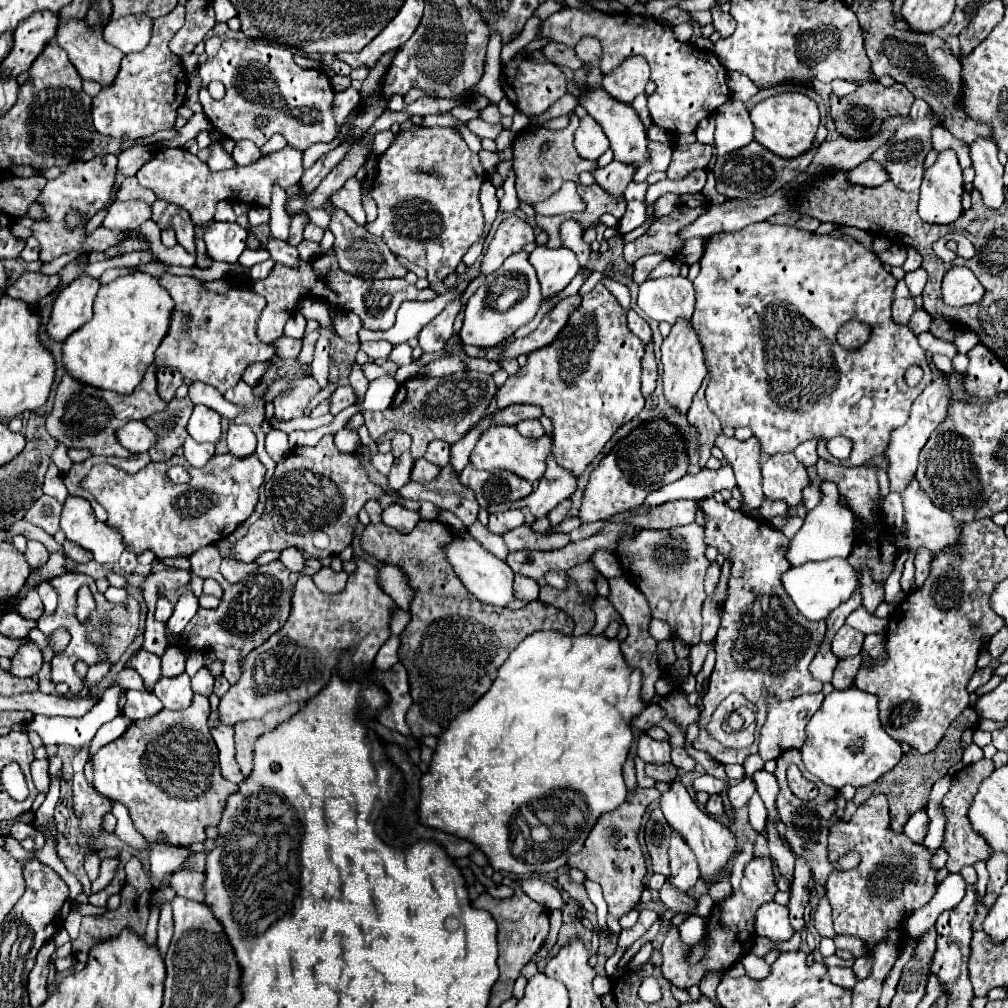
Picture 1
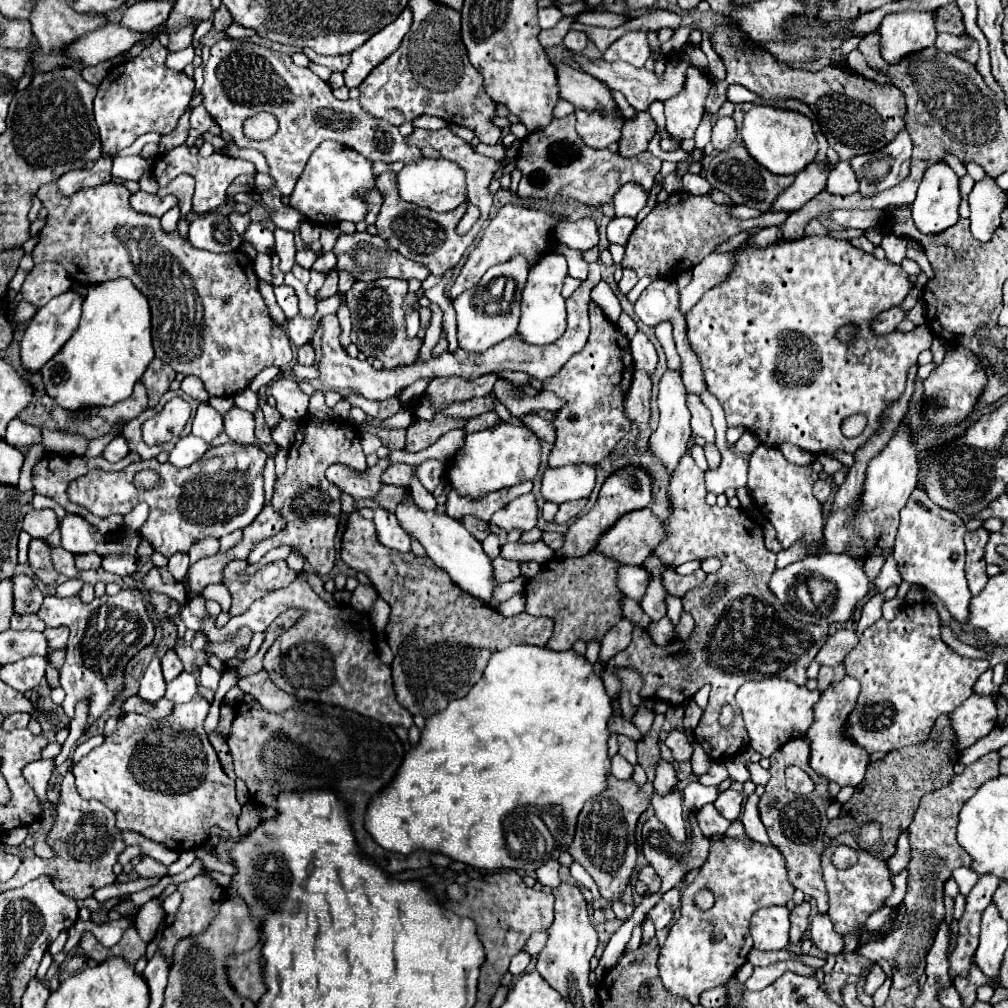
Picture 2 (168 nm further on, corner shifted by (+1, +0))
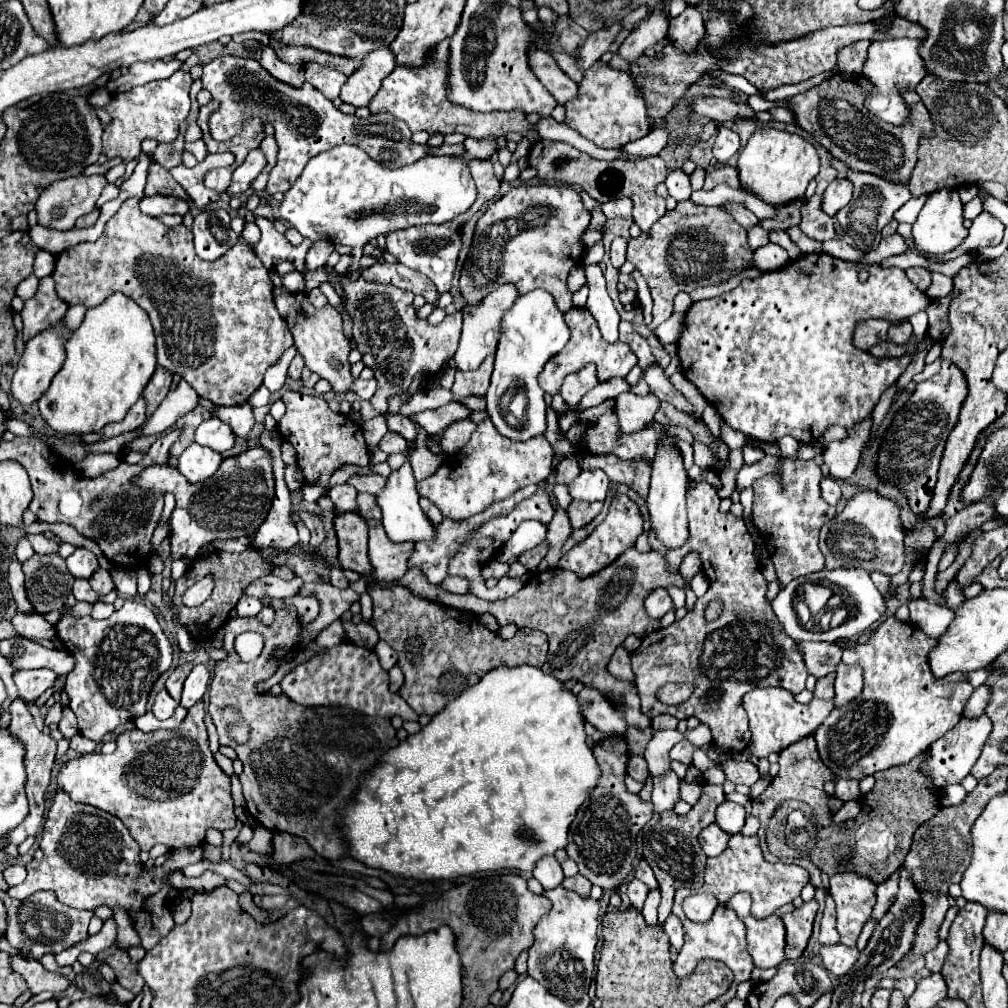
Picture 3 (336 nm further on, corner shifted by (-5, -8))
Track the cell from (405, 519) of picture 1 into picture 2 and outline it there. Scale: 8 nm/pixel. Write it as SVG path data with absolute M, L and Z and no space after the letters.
M374 510L374 526L378 534L378 542L390 550L410 552L410 536L396 524L396 516L388 510Z

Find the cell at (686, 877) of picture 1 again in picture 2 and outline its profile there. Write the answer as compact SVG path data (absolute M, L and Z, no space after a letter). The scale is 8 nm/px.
M674 788L672 792L660 796L658 792L654 792L652 796L652 806L656 810L656 816L660 822L664 822L664 826L668 828L668 832L672 836L676 836L676 840L684 840L686 836L686 826L684 826L684 808L682 808L682 792L678 788Z

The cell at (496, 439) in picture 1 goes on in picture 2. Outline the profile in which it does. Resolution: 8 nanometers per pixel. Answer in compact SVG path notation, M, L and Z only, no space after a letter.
M496 424L492 428L466 436L464 446L446 466L446 480L460 496L476 502L488 492L496 492L502 488L516 486L524 480L532 480L540 468L540 454L540 438L530 428L514 424Z

